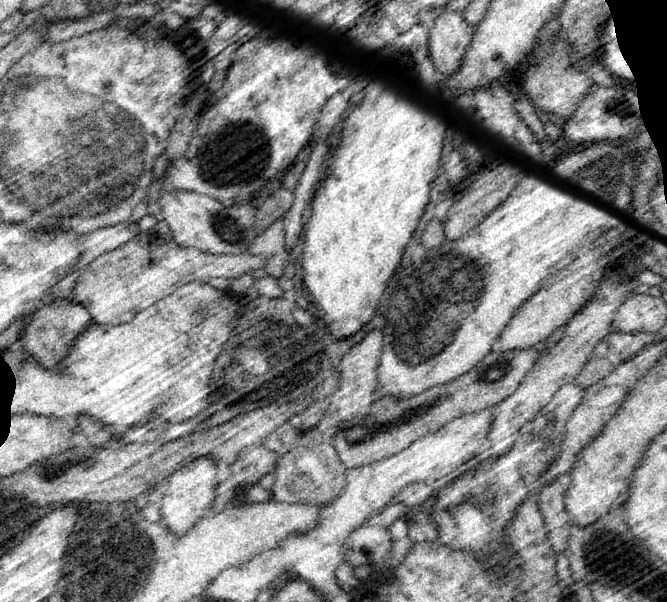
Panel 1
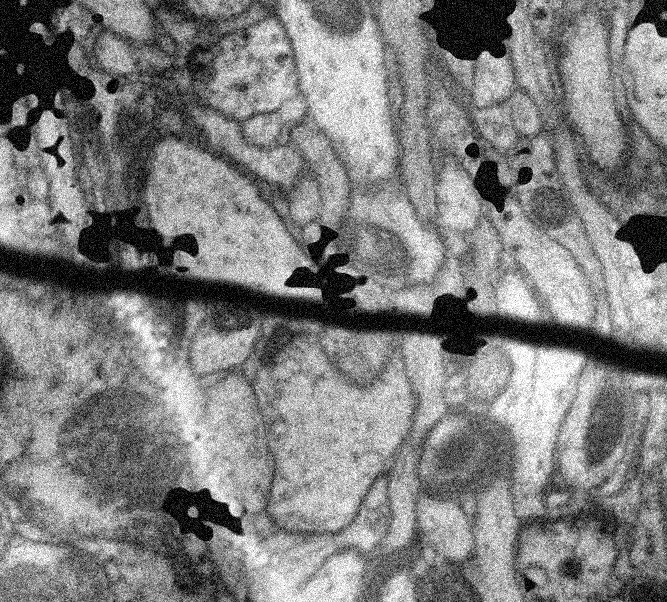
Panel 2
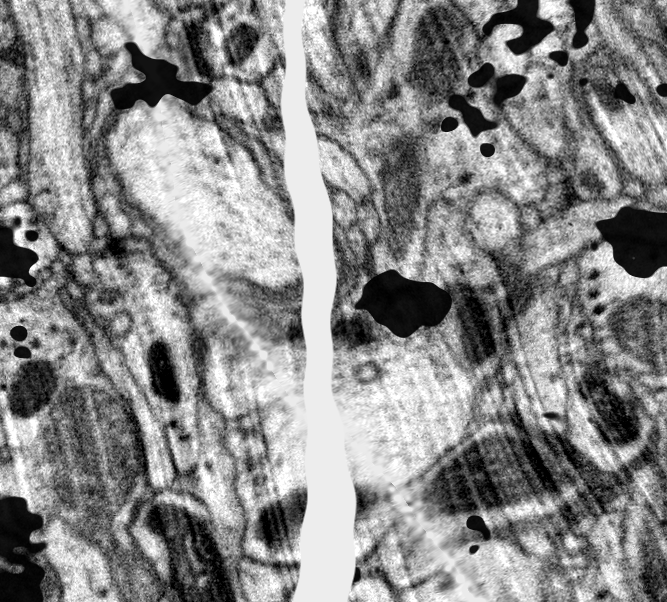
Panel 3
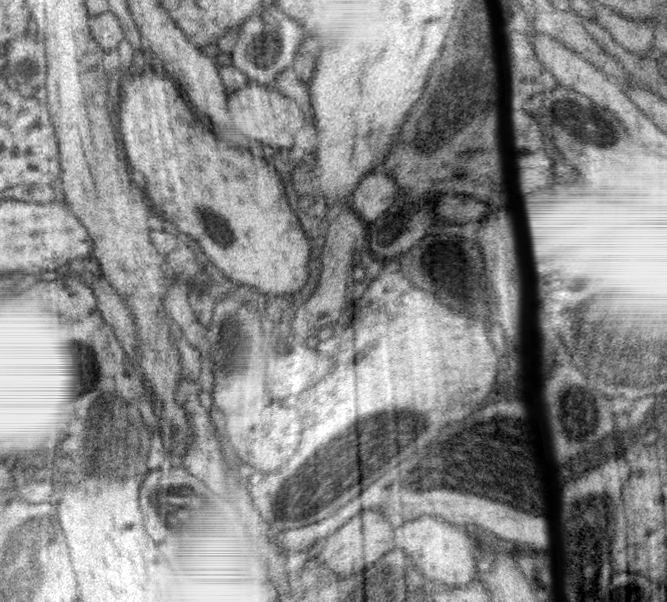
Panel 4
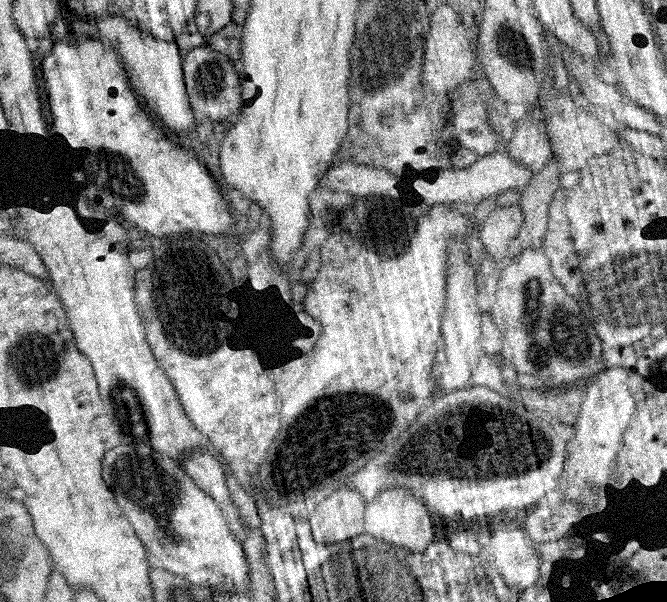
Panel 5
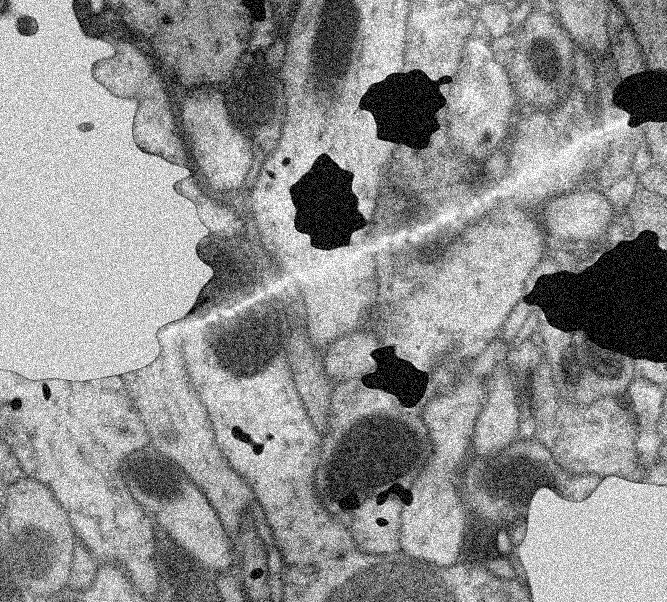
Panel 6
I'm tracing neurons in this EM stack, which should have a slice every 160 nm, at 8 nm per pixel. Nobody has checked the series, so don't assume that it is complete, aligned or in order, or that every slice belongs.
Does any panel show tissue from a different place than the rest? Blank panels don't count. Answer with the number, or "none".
none

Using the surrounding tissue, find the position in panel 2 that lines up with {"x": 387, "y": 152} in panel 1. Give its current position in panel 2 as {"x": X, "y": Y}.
{"x": 217, "y": 226}

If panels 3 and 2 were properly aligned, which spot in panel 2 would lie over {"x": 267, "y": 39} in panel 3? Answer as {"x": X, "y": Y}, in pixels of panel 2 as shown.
{"x": 287, "y": 60}

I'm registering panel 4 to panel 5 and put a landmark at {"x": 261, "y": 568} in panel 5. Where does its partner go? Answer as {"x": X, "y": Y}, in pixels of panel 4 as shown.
{"x": 274, "y": 584}

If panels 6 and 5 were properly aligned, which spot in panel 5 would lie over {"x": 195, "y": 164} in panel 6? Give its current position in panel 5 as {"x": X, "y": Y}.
{"x": 156, "y": 141}

